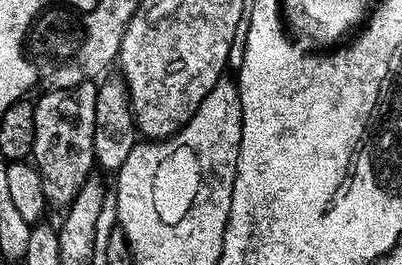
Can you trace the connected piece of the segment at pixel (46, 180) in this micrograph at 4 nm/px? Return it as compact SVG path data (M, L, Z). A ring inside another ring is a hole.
M89 83L80 84L67 90L49 90L35 100L35 146L33 147L32 163L43 166L41 181L43 194L50 205L61 204L67 206L81 193L91 176L91 169L87 162L95 162L93 158L93 136L89 133ZM77 100L79 106L79 128L71 128L61 120L61 112L65 112L67 102ZM67 134L69 138L59 136Z

